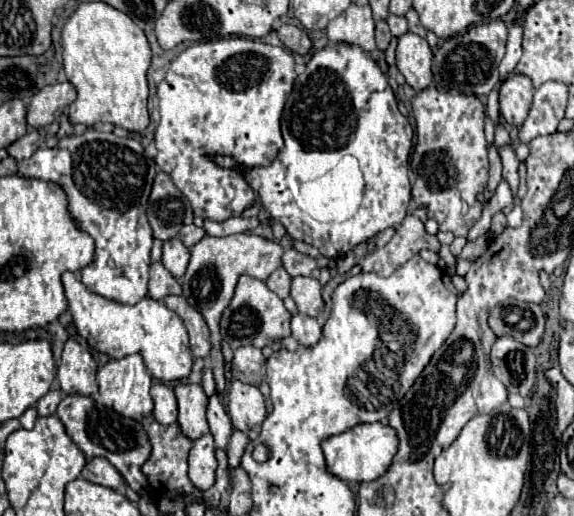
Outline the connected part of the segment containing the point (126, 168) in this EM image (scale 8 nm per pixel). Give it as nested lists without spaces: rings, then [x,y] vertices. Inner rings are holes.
[[[87,129],[83,135],[71,135],[57,143],[55,149],[37,149],[33,157],[19,163],[19,175],[21,177],[35,177],[35,179],[47,179],[59,183],[67,197],[69,197],[69,211],[71,217],[77,221],[77,225],[89,233],[95,239],[95,251],[97,259],[81,269],[81,281],[89,291],[99,293],[107,299],[119,301],[119,303],[137,303],[148,293],[149,269],[151,259],[151,227],[147,223],[145,207],[151,193],[153,177],[155,177],[155,163],[145,155],[145,149],[139,141],[131,137],[117,137],[113,133],[99,133],[95,129]],[[107,259],[115,259],[115,269],[107,265]]]

